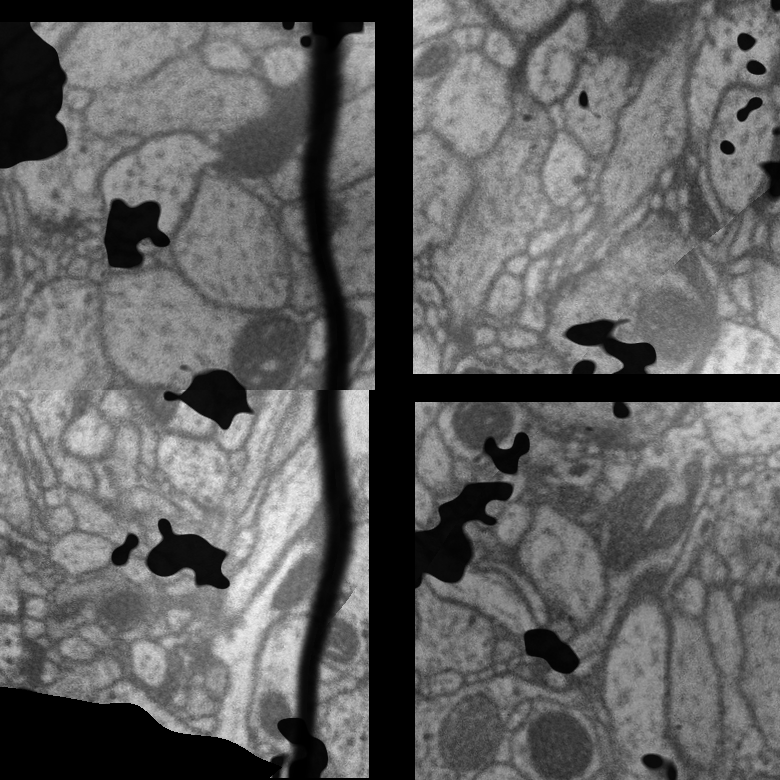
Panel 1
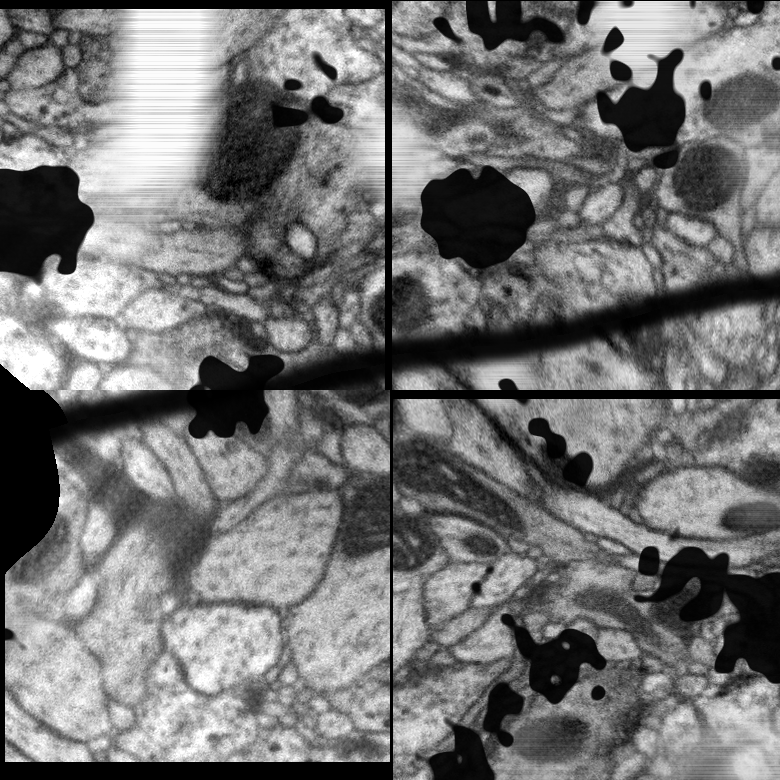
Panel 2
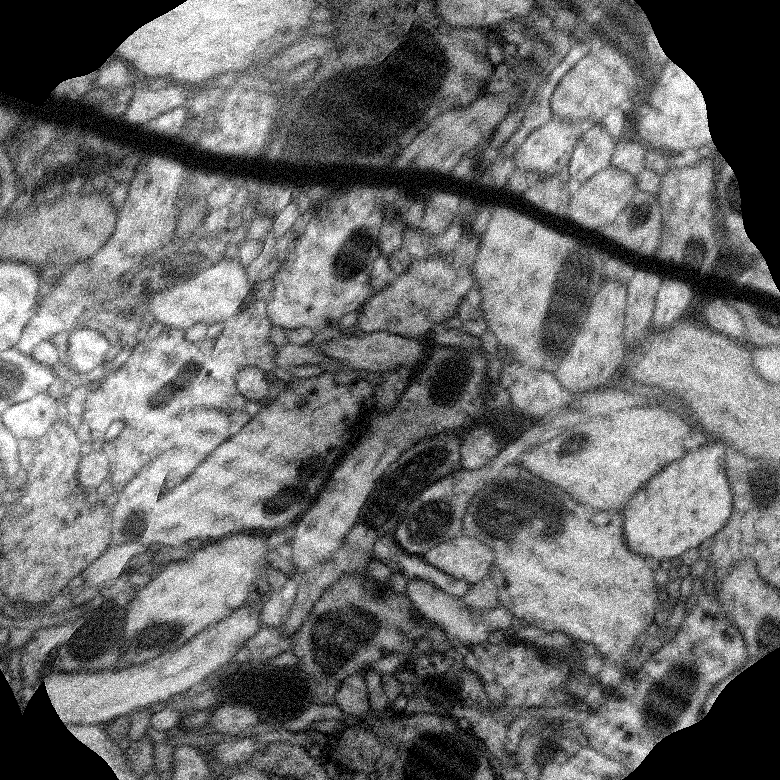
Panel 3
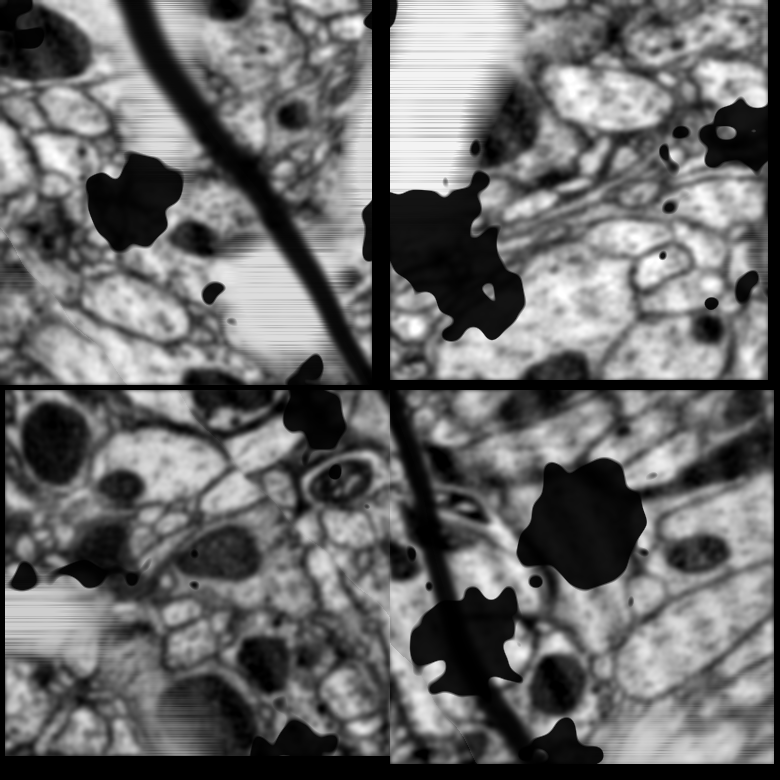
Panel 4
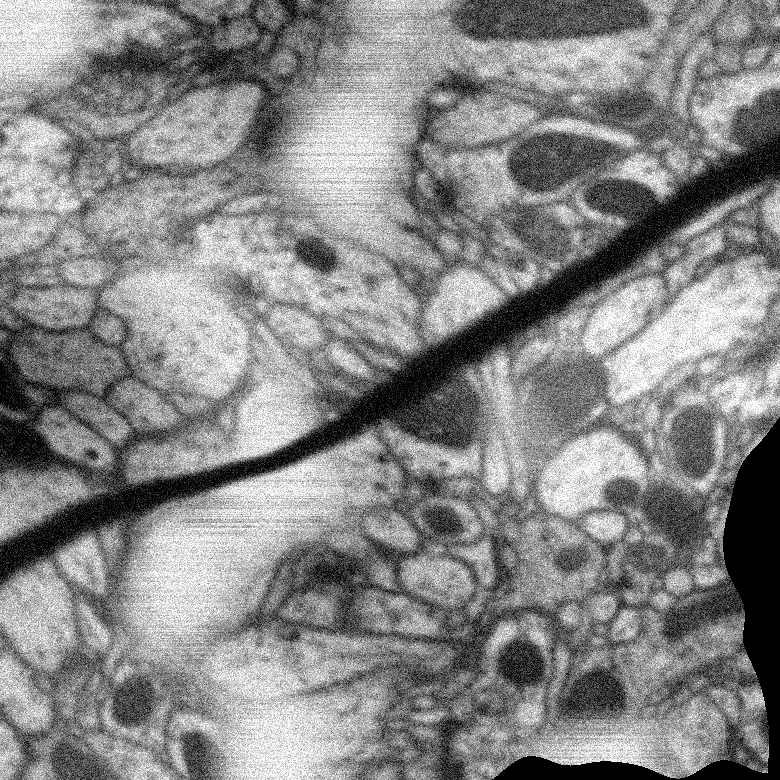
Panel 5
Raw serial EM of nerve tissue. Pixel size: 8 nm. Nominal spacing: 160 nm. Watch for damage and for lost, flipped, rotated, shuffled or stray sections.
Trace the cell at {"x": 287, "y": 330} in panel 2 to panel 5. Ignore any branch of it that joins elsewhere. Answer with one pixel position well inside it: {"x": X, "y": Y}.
{"x": 296, "y": 327}

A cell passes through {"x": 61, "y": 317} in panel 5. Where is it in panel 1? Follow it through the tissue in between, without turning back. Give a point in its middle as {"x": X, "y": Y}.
{"x": 467, "y": 110}

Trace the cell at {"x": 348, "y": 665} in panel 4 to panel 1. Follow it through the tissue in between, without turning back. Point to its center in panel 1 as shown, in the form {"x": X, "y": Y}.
{"x": 43, "y": 380}

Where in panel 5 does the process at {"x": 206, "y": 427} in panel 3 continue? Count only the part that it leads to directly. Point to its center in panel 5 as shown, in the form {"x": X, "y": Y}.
{"x": 633, "y": 307}

